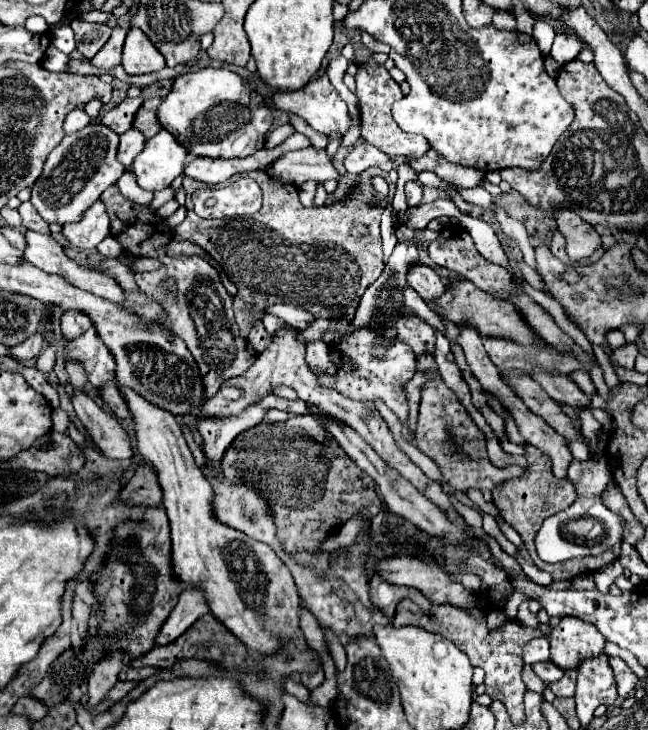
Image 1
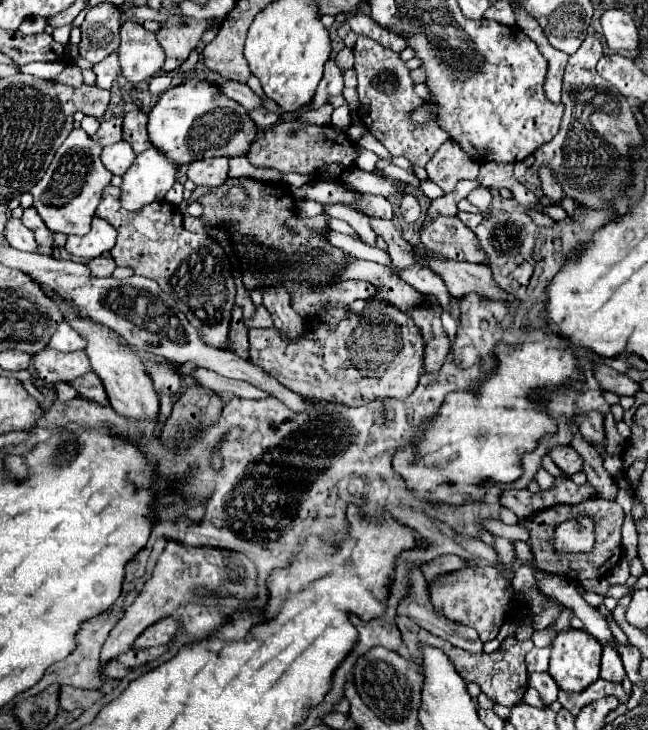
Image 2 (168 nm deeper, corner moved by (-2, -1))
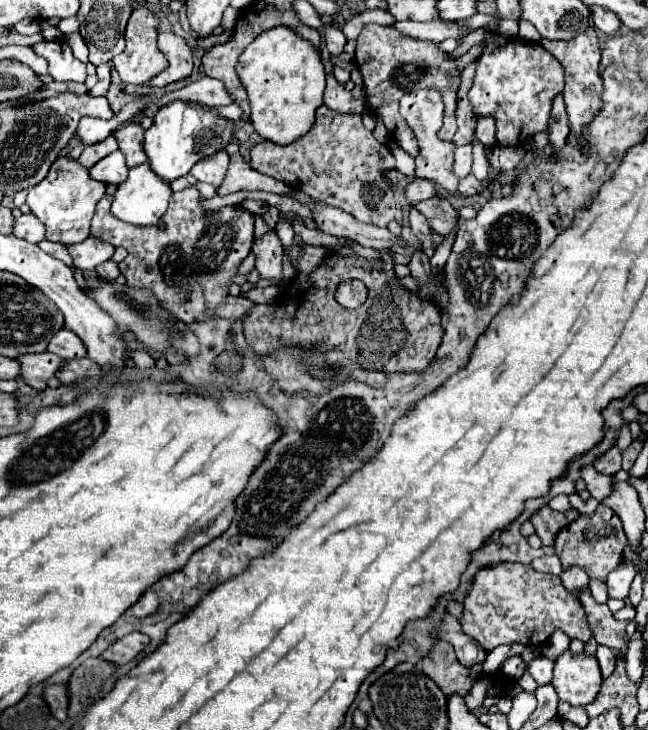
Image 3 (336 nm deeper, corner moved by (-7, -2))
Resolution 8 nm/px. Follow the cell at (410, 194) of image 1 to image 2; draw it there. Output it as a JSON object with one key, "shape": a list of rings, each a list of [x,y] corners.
{"shape":[[[406,194],[406,196],[402,198],[400,210],[402,210],[402,216],[404,216],[406,222],[414,222],[414,220],[418,220],[420,214],[422,214],[420,202],[418,202],[418,198],[416,198],[414,194]]]}

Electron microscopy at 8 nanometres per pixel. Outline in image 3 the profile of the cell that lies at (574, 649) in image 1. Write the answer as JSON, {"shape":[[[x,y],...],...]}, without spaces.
{"shape":[[[565,651],[555,661],[553,687],[559,699],[569,705],[589,705],[597,697],[601,683],[603,677],[595,657],[587,657],[585,653],[573,655],[571,651]]]}

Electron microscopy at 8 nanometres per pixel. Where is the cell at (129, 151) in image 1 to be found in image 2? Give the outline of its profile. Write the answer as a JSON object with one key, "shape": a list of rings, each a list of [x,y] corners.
{"shape":[[[120,140],[116,144],[110,144],[102,150],[102,162],[104,166],[112,172],[112,174],[118,174],[118,176],[124,176],[124,172],[132,166],[136,154],[134,150],[130,148],[130,144],[126,140]]]}

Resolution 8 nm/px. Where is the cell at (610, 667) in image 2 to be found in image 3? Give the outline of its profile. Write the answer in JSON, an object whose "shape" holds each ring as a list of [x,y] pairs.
{"shape":[[[597,647],[597,661],[599,661],[599,667],[601,667],[601,675],[603,679],[607,679],[613,669],[615,669],[615,657],[613,657],[613,649],[607,649],[607,647]]]}

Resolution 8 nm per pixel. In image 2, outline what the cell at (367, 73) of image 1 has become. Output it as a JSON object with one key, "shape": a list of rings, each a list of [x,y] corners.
{"shape":[[[358,36],[354,56],[364,126],[378,142],[384,144],[392,156],[406,156],[414,166],[426,166],[434,152],[448,140],[448,136],[442,132],[442,128],[438,128],[436,120],[430,120],[428,126],[416,126],[408,120],[408,112],[422,104],[422,98],[416,98],[412,92],[414,82],[410,78],[410,70],[396,52],[386,50],[366,36]]]}

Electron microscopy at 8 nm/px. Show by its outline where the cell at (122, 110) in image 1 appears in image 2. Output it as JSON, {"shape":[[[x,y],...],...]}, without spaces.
{"shape":[[[120,116],[104,118],[100,128],[98,128],[98,132],[94,134],[94,140],[98,140],[104,146],[120,142],[122,140],[122,118]]]}

